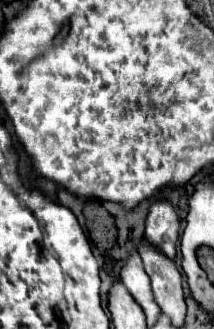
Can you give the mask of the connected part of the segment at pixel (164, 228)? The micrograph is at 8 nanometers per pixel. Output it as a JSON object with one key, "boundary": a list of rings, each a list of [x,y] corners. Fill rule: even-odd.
{"boundary":[[[157,202],[151,206],[143,238],[145,242],[153,244],[159,248],[167,258],[175,258],[175,246],[177,246],[177,230],[179,230],[179,220],[167,202]]]}

